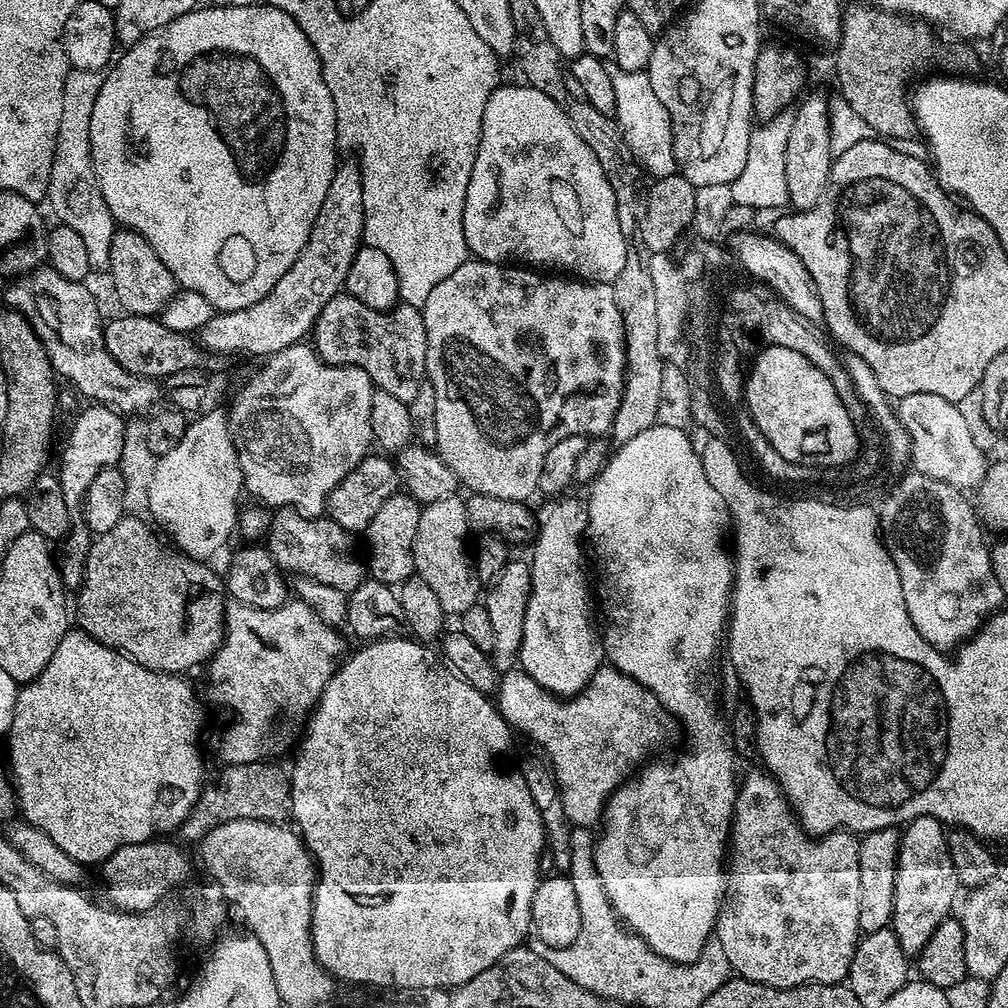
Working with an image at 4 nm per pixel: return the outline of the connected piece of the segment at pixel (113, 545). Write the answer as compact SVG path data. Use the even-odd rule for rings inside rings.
M131 514L110 526L110 530L99 533L88 547L84 583L78 589L80 597L76 600L76 608L74 604L74 616L80 619L79 631L92 636L107 648L123 652L143 668L151 672L184 674L187 668L210 661L223 644L226 596L221 588L221 577L219 580L204 565L207 563L172 548L167 548L142 521L135 520Z

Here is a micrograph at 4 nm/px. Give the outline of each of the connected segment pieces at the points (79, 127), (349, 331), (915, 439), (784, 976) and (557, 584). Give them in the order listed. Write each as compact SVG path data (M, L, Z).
M71 69L68 73L67 80L62 85L63 94L62 94L62 115L61 121L58 126L58 138L56 139L55 146L55 156L54 162L51 163L51 174L48 178L48 191L46 193L46 198L53 212L56 214L56 220L59 223L66 224L70 226L72 230L77 231L79 235L82 236L82 242L86 243L86 250L89 251L90 264L95 271L104 272L107 271L109 266L109 252L110 252L110 242L113 240L113 234L116 231L115 221L111 217L111 212L106 206L105 196L101 192L100 181L96 176L96 171L93 168L93 156L92 156L92 147L90 146L90 114L93 113L94 102L97 101L97 96L101 92L101 88L104 85L105 73L99 69Z
M338 294L326 302L320 319L314 329L314 351L321 358L336 358L344 356L345 365L360 368L367 374L373 385L386 394L394 394L398 402L411 406L414 398L418 398L420 387L426 383L428 371L428 343L426 342L426 326L424 313L412 304L401 303L387 312L379 312L362 302L358 298L347 294Z
M938 394L902 396L894 409L900 425L908 432L911 444L910 464L917 473L927 476L932 482L948 483L961 490L979 489L988 473L989 461L984 460L985 449L979 448L970 438L966 421L953 401L938 398Z
M765 797L759 801L764 813L764 820L770 820L770 836L776 836L776 844L780 844L780 852L784 852L784 860L788 864L752 864L748 872L740 872L740 892L736 892L736 908L723 909L724 915L724 942L722 948L726 958L731 964L731 971L739 974L745 980L752 980L755 984L770 984L774 988L794 988L797 984L838 984L847 977L852 959L856 953L856 945L862 939L860 930L860 871L858 870L858 854L860 853L860 840L853 833L847 830L837 830L830 832L826 836L813 838L800 827L795 819L784 820L778 813L783 810L783 799Z
M561 499L538 528L536 549L532 552L532 593L524 611L524 635L520 638L518 664L534 682L553 694L568 694L579 689L598 667L596 636L592 633L592 620L588 617L588 584L584 581L584 568L580 565L580 539L583 541L588 527L588 515L583 503Z

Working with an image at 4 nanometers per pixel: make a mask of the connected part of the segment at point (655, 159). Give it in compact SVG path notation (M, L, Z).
M645 71L621 72L613 75L616 100L615 117L624 142L633 158L651 179L675 175L676 157L672 154L672 118L650 85Z

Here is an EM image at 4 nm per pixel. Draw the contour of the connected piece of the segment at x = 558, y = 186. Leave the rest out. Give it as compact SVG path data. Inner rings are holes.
M497 87L484 111L480 145L464 199L464 237L473 257L485 262L504 262L507 256L517 256L520 262L536 262L539 256L548 256L552 262L559 260L560 248L568 248L560 220L576 216L576 196L572 196L572 184L568 184L568 168L560 168L560 160L568 164L568 140L578 136L563 108L538 89Z

